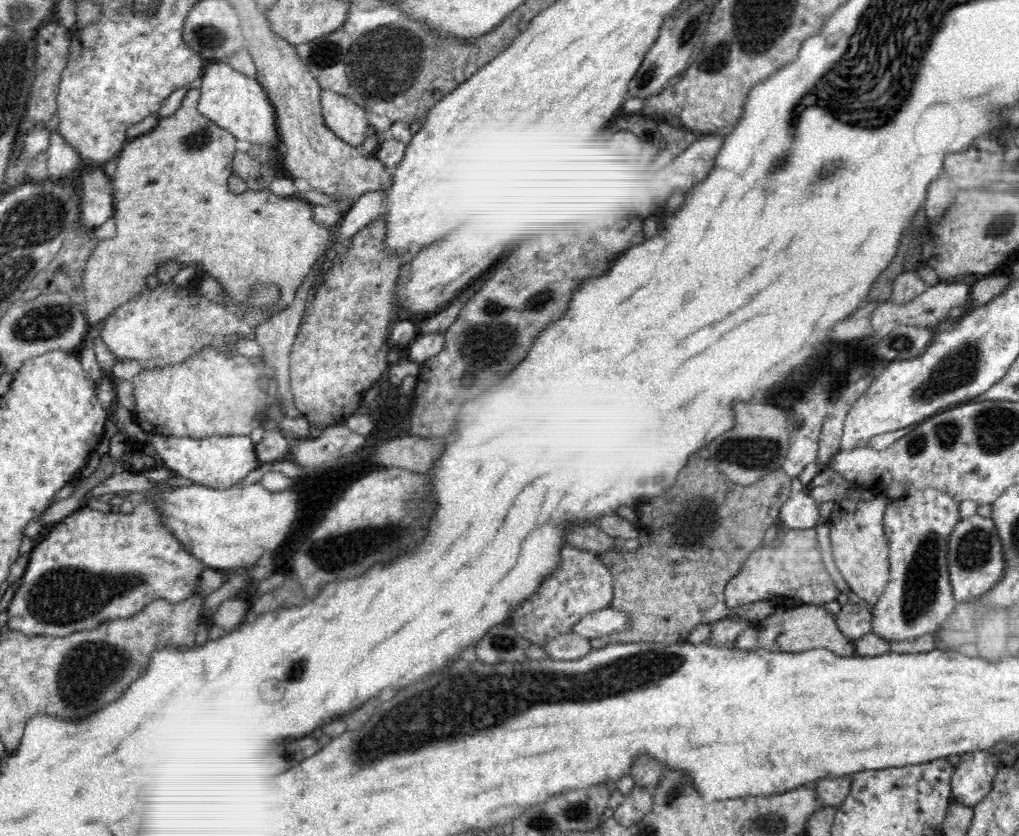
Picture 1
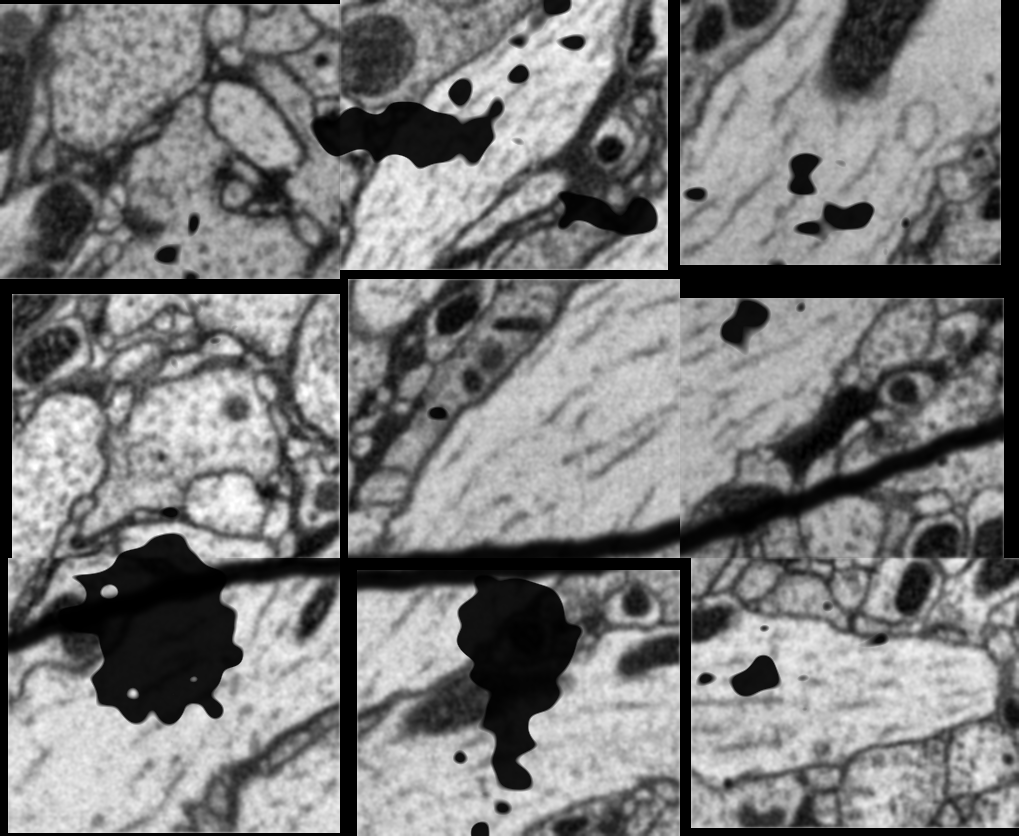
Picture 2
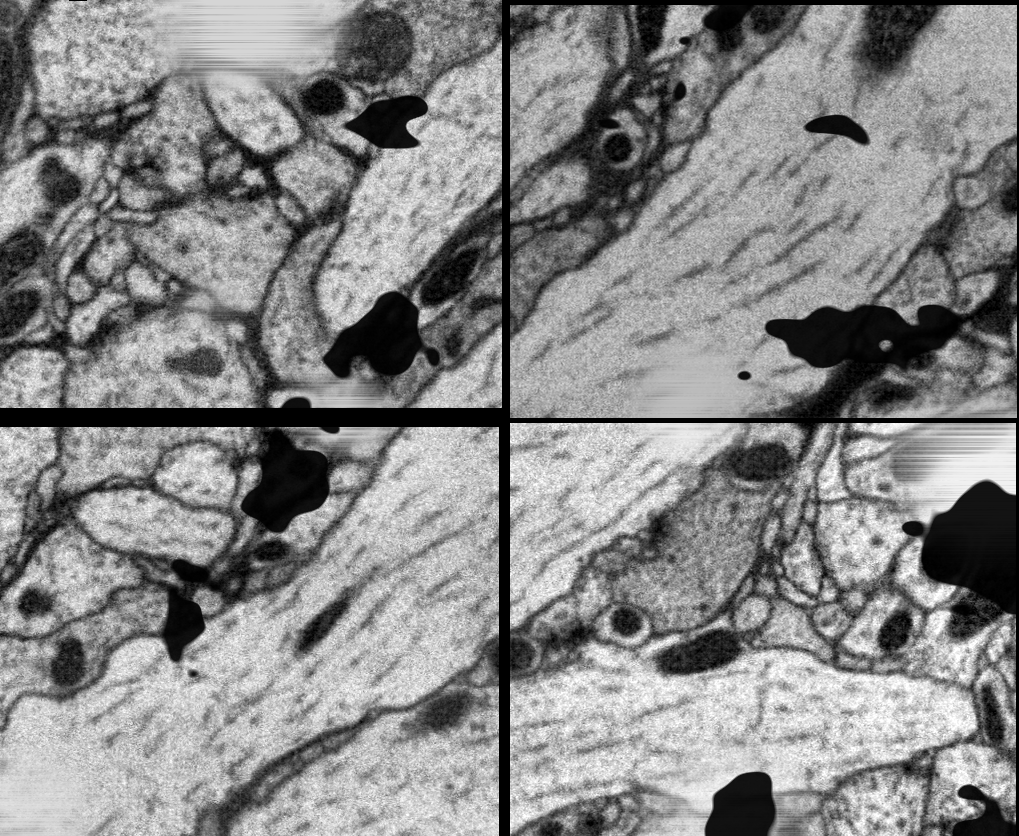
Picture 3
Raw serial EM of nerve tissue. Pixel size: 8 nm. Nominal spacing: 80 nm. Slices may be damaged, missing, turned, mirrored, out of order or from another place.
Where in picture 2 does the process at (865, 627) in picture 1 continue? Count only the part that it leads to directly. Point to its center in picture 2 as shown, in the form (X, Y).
(849, 589)

